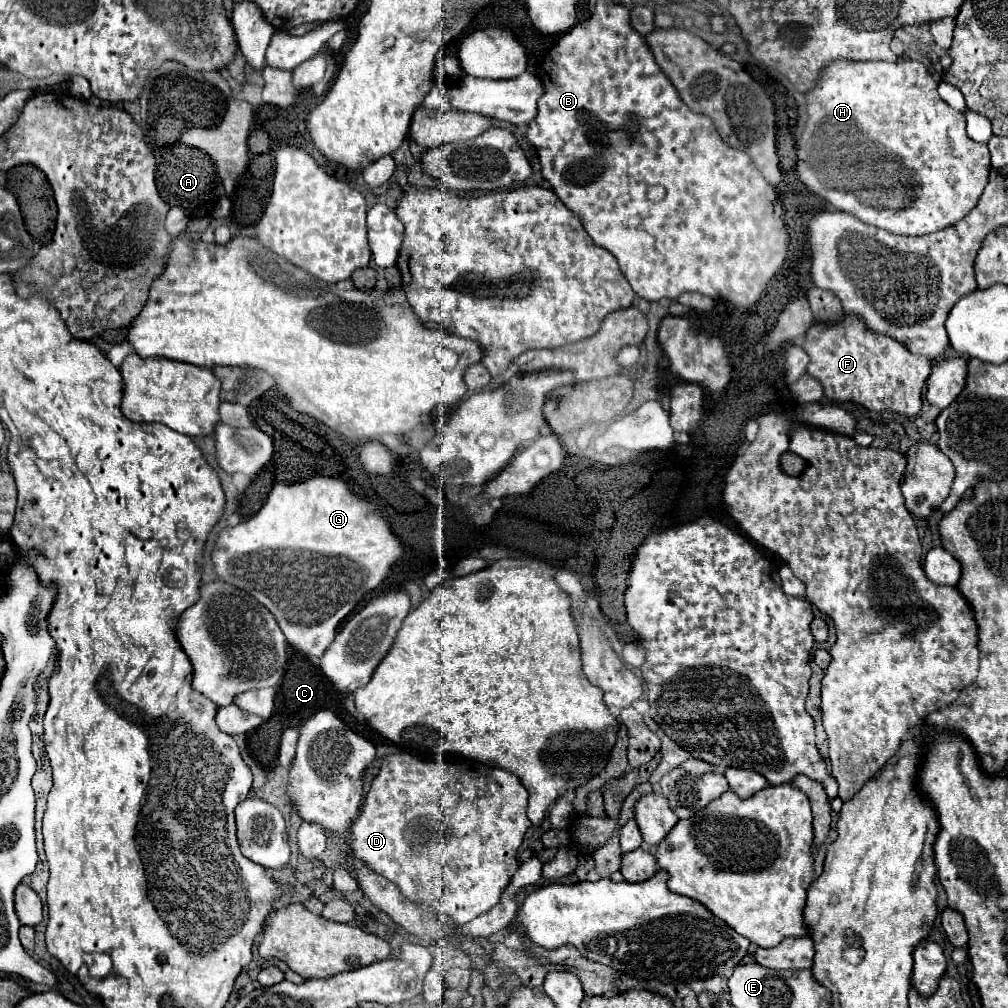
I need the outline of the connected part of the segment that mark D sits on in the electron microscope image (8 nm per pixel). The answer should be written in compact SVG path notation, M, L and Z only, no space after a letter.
M406 752L390 754L382 760L362 814L352 824L352 850L372 870L392 880L406 898L420 906L426 904L432 912L442 912L462 926L500 902L500 892L520 866L516 854L530 828L526 808L528 792L512 772L474 760L451 763L424 761Z

